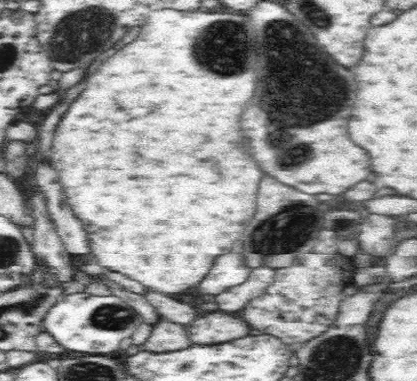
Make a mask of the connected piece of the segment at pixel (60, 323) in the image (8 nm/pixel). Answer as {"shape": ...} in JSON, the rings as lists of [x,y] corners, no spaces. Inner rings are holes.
{"shape":[[[84,292],[62,295],[44,316],[44,331],[66,351],[84,353],[84,355],[116,355],[120,351],[122,339],[130,337],[132,331],[126,331],[126,325],[132,321],[132,313],[122,298],[112,293],[107,296],[88,295]],[[126,315],[126,317],[112,317]],[[114,321],[114,323],[110,323]]]}

